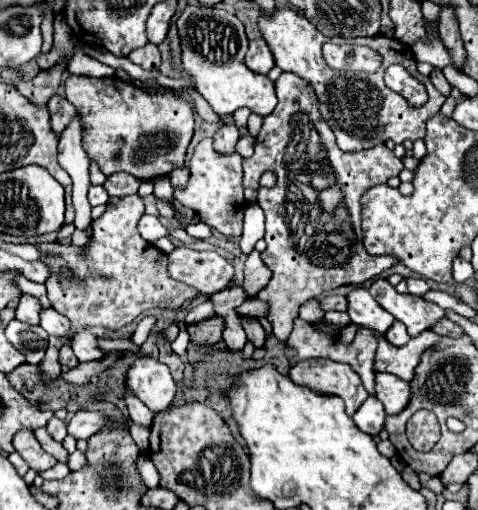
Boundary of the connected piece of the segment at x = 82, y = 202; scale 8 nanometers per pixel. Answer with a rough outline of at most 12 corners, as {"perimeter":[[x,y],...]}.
{"perimeter":[[82,122],[60,132],[58,162],[72,178],[76,228],[92,222]]}

